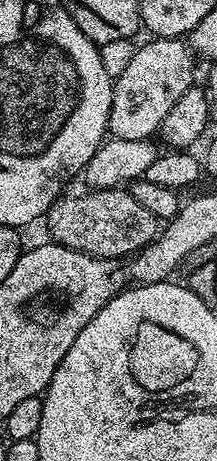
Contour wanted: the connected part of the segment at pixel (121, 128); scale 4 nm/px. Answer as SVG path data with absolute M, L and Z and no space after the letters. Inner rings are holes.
M161 37L151 39L148 45L140 44L135 50L133 59L129 59L128 65L125 66L125 71L121 71L121 75L113 81L113 103L107 124L110 136L142 141L154 138L162 130L163 120L167 118L169 111L173 111L173 103L177 103L177 99L185 95L185 91L192 89L191 72L194 71L195 64L197 58L186 40Z

